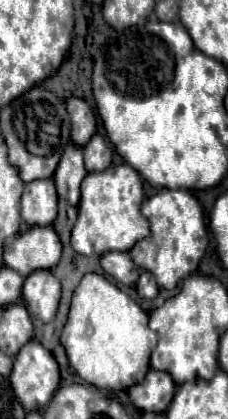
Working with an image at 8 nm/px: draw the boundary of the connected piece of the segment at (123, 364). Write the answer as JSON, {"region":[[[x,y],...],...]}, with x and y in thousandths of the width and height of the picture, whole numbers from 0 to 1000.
{"region":[[[377,654],[316,702],[307,754],[263,802],[307,874],[421,926],[553,931],[632,907],[693,797],[649,783],[649,749],[447,654]]]}

